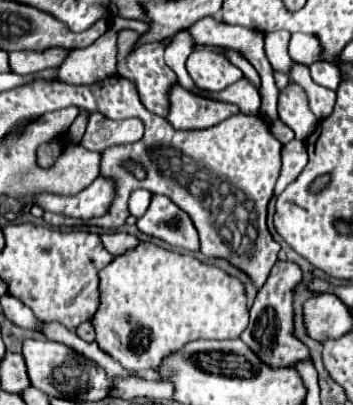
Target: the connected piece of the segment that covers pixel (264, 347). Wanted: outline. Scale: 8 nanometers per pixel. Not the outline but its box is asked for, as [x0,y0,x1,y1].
[240,261,308,367]

